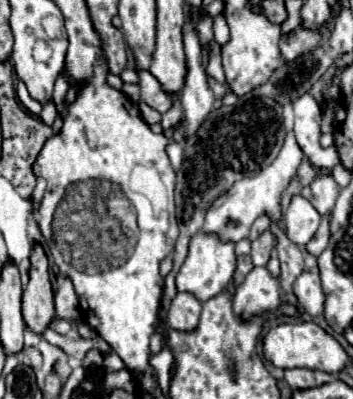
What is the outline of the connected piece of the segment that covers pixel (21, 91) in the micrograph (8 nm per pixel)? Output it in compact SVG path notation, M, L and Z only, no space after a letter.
M18 80L17 82L16 94L18 101L24 107L24 109L30 111L30 113L36 117L40 116L43 105L30 97L25 83L21 80Z

